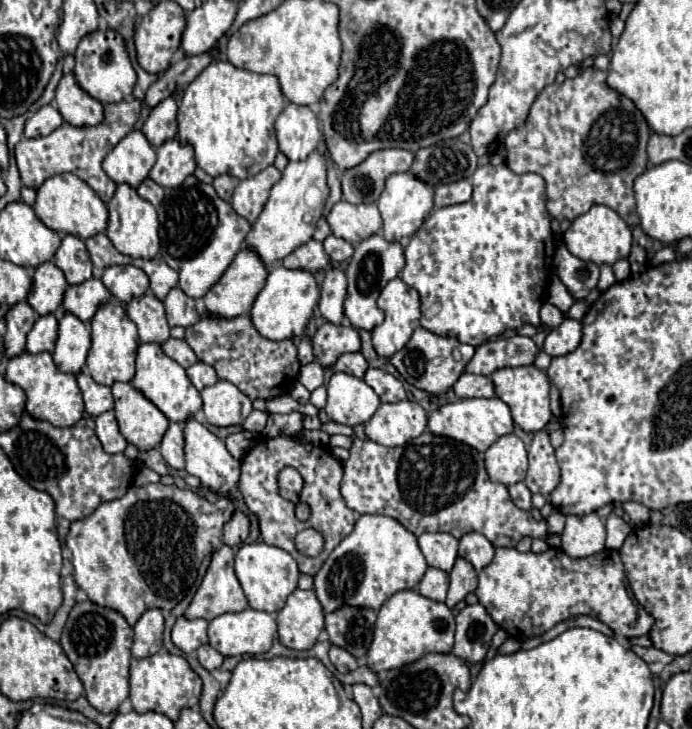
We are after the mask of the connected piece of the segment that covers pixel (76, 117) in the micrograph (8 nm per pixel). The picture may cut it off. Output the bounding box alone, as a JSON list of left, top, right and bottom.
[56,73,104,127]

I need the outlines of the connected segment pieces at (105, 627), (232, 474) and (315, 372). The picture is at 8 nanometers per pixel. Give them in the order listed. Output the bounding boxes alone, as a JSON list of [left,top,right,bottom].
[[60,601,134,713],[184,417,240,493],[298,361,324,391]]

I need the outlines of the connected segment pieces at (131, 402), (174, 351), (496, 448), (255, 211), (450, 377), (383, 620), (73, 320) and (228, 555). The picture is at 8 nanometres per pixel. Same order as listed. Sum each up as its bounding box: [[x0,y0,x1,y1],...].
[[112,381,170,451],[162,337,198,369],[486,435,528,485],[232,165,282,223],[390,327,474,395],[368,589,454,673],[52,313,90,375],[186,545,248,621]]

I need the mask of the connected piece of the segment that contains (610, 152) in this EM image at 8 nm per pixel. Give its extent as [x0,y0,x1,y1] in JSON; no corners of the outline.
[504,67,650,227]

